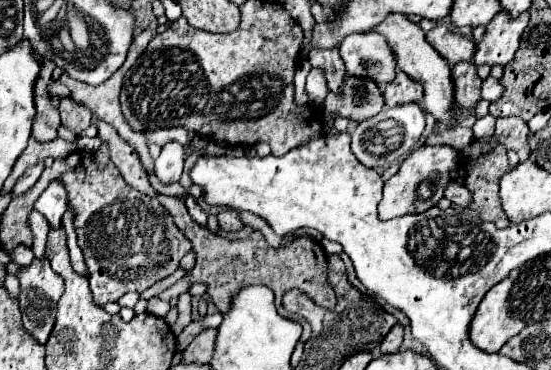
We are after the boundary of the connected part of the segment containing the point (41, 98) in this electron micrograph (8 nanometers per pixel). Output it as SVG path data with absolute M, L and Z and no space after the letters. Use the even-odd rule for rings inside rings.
M43 59L43 69L39 73L39 81L35 85L35 107L37 107L37 123L33 123L33 137L39 143L49 143L57 139L57 129L61 125L57 107L51 105L49 93L47 93L47 81L51 79L51 71L55 69L53 63Z

